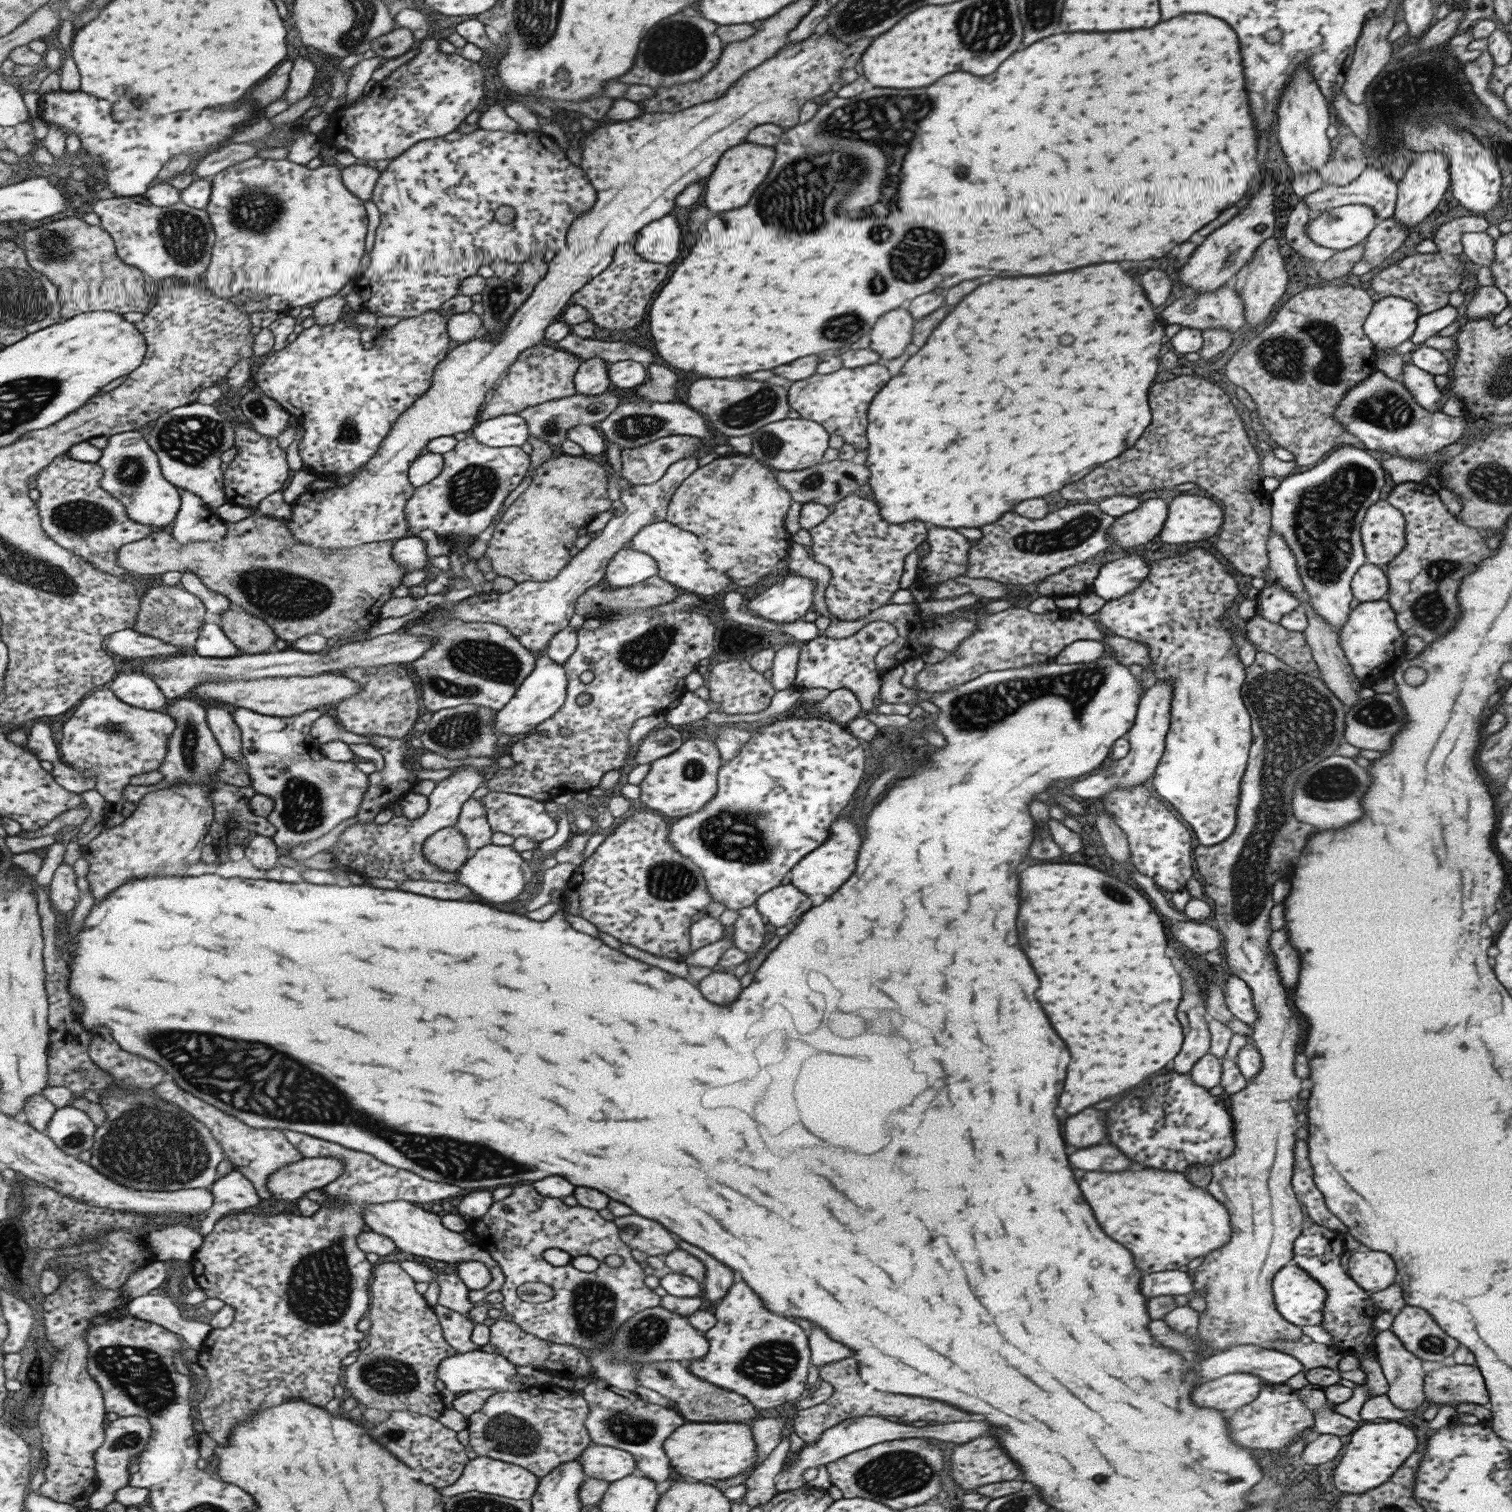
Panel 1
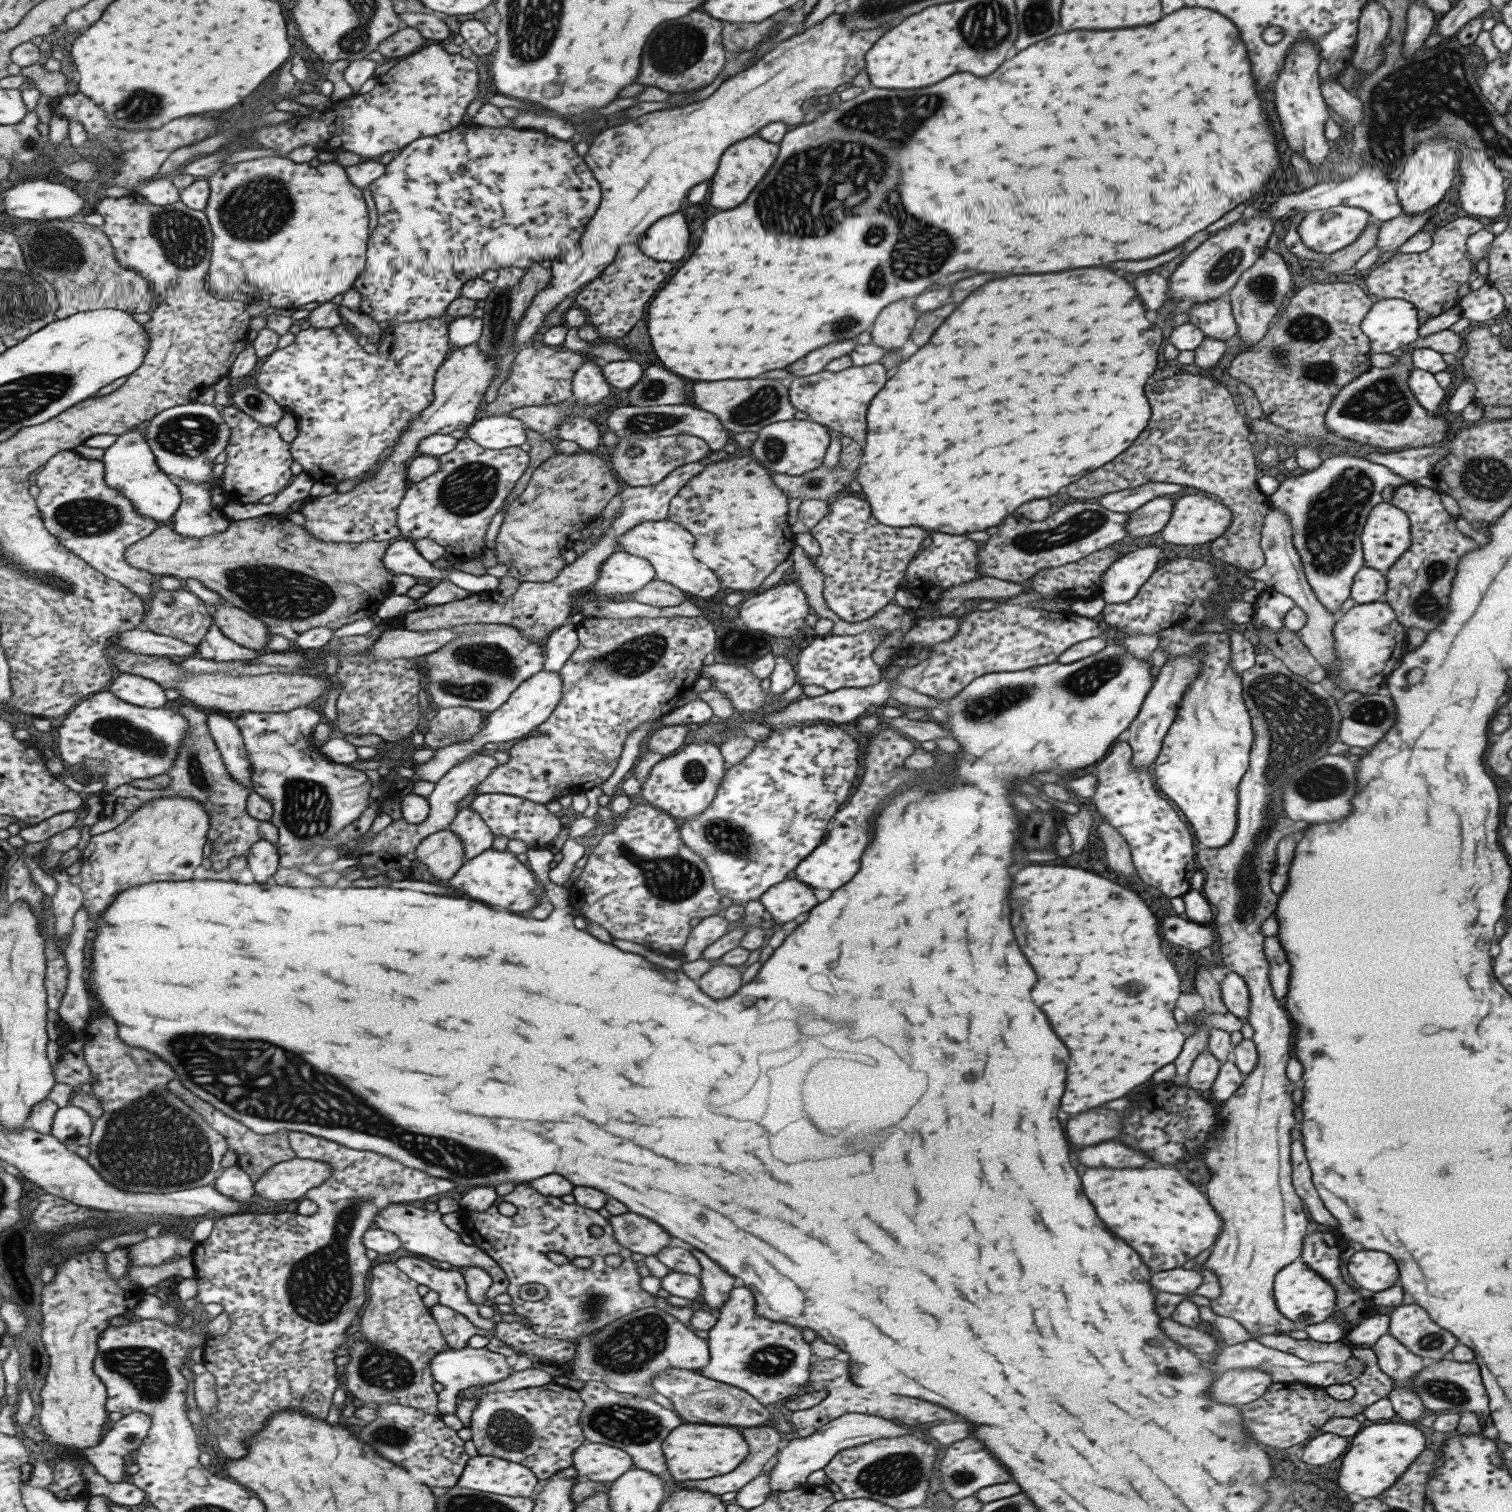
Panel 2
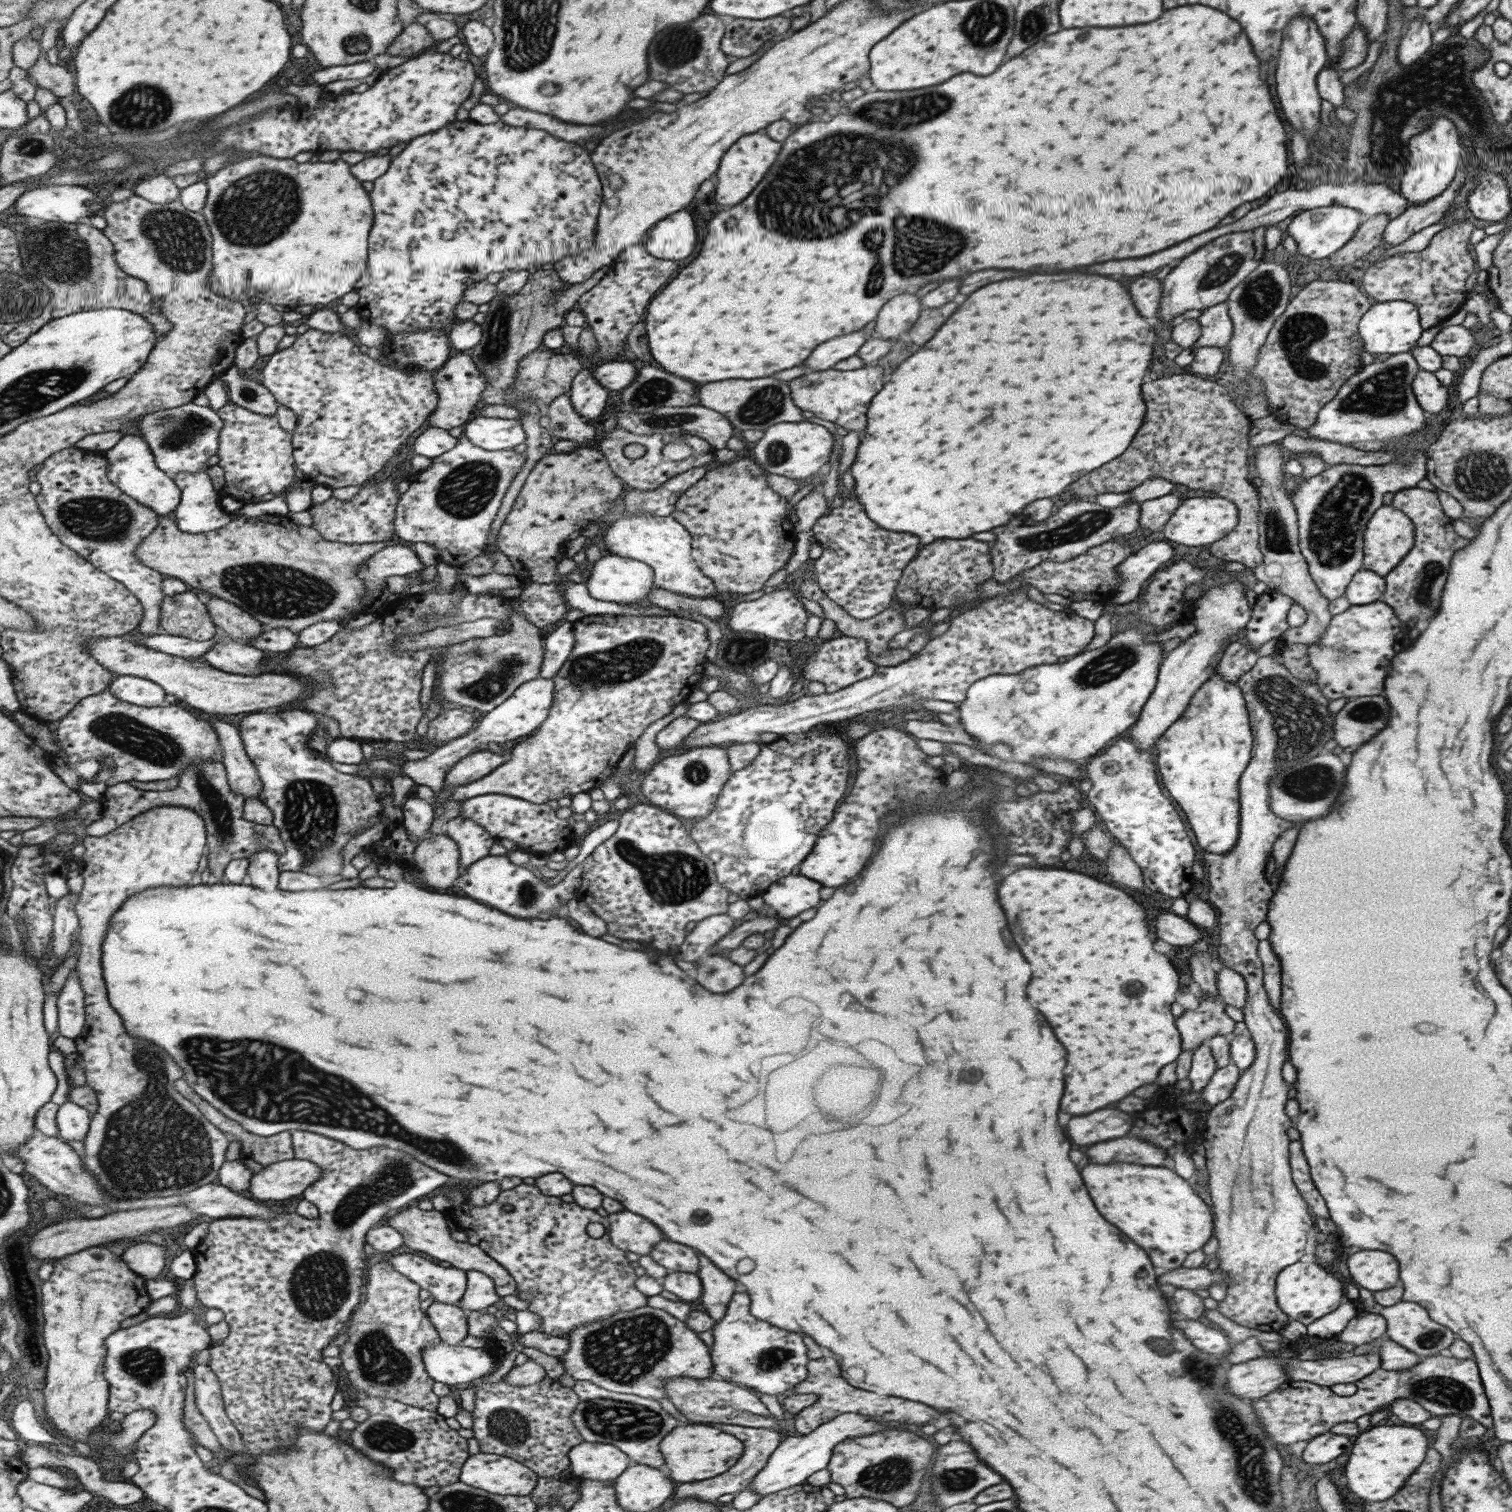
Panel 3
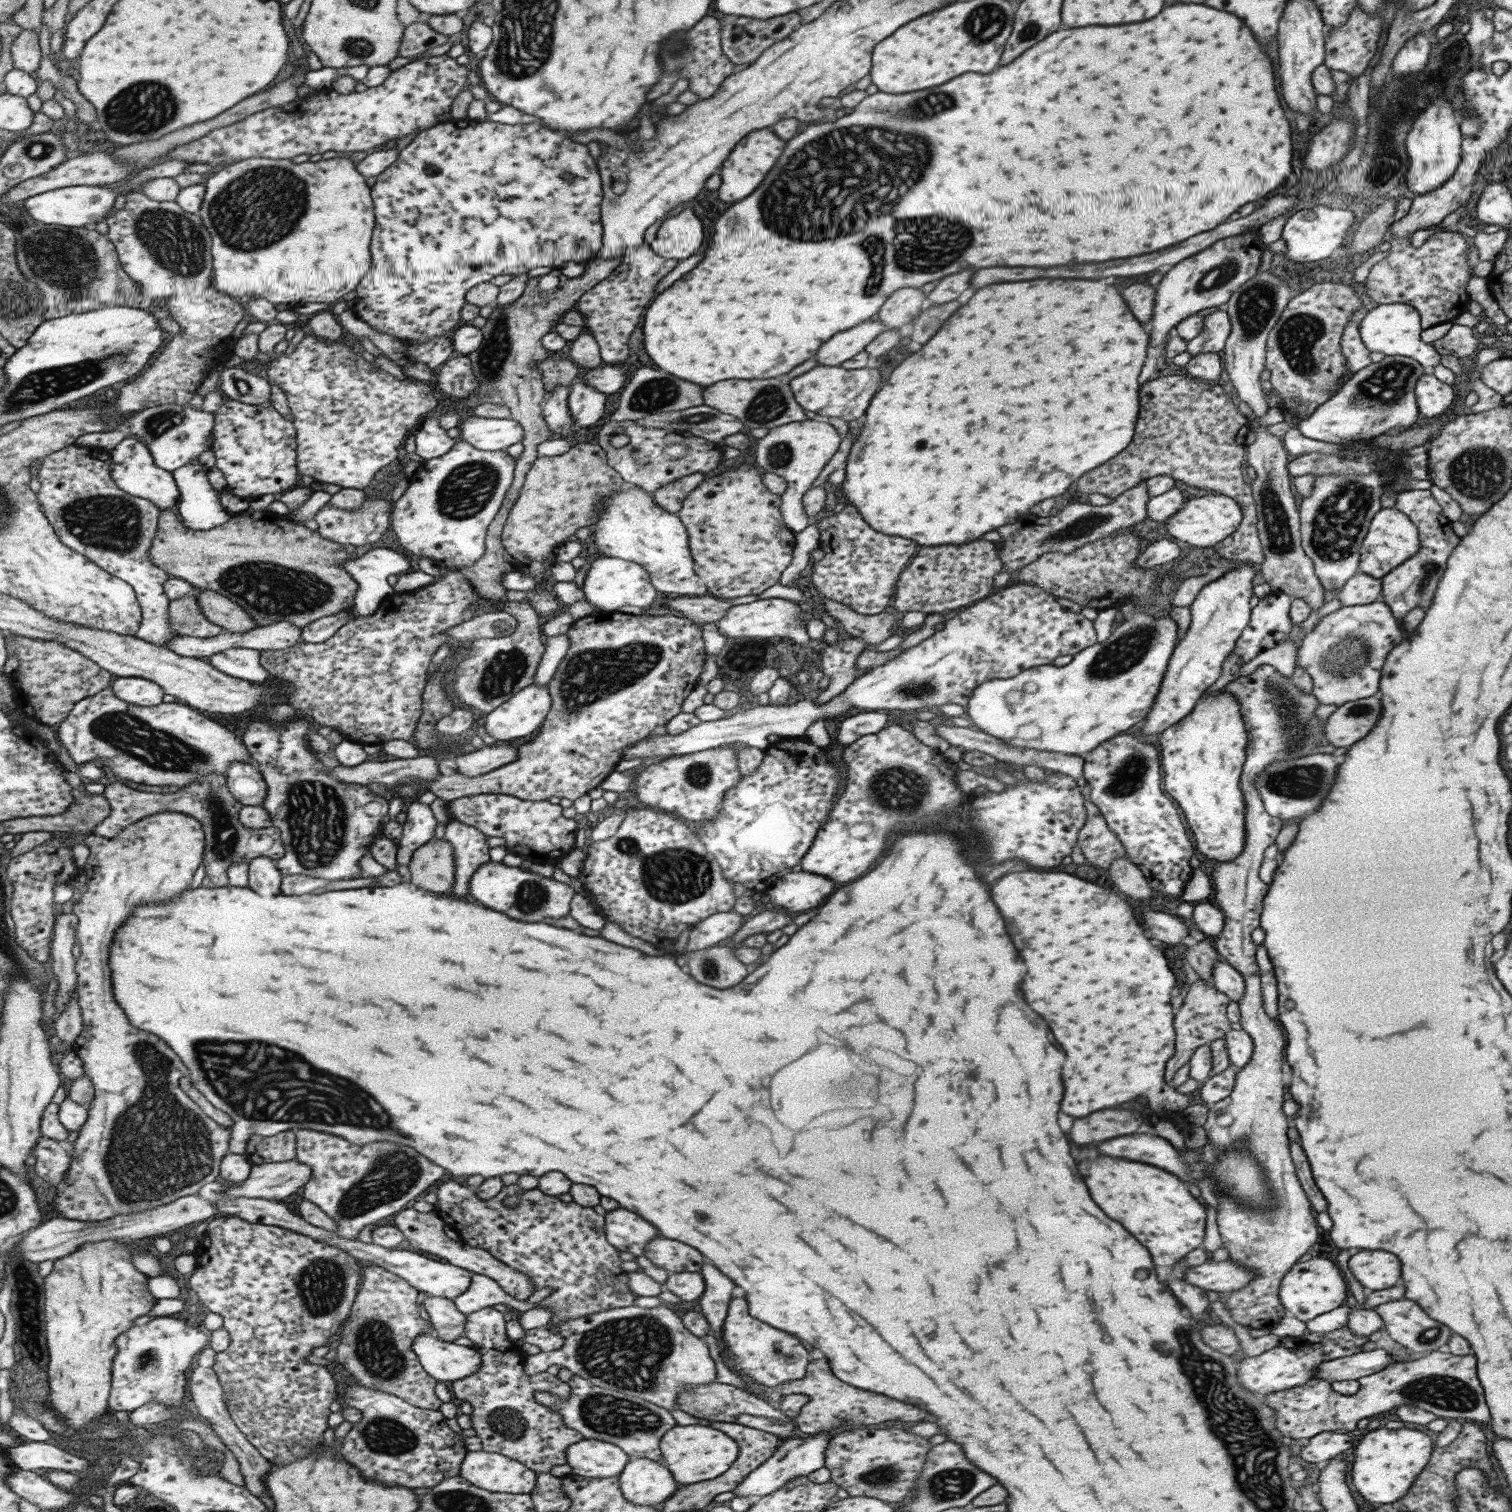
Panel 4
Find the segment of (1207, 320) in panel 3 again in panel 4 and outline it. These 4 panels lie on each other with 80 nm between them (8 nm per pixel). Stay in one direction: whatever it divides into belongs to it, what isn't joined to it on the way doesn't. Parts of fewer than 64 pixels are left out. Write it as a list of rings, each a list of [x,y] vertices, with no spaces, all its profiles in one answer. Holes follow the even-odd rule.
[[[1223,307],[1216,312],[1202,316],[1202,329],[1186,344],[1186,352],[1195,356],[1206,352],[1219,352],[1224,347],[1230,333],[1228,313]]]

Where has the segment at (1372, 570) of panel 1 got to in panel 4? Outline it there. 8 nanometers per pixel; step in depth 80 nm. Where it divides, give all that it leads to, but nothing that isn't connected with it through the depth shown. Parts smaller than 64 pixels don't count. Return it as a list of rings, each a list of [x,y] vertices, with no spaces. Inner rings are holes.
[[[1357,572],[1337,592],[1342,606],[1365,605],[1375,601],[1381,592],[1381,582],[1368,574]]]

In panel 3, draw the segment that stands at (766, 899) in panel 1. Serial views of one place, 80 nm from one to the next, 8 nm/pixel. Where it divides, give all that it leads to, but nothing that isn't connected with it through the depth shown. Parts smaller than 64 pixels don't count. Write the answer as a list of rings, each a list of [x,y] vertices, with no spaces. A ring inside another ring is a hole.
[[[787,875],[769,885],[761,894],[765,907],[771,906],[776,916],[786,921],[803,910],[819,904],[822,884],[803,875]]]

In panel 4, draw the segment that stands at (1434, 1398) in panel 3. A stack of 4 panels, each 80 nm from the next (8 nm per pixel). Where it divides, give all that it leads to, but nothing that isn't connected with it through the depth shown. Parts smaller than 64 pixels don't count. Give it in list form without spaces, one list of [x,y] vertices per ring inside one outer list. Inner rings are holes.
[[[1435,1350],[1418,1359],[1393,1361],[1379,1372],[1369,1373],[1357,1381],[1355,1394],[1345,1396],[1335,1392],[1328,1382],[1311,1379],[1301,1386],[1264,1395],[1264,1405],[1274,1410],[1274,1425],[1281,1436],[1294,1442],[1322,1432],[1349,1432],[1361,1418],[1403,1405],[1419,1407],[1446,1420],[1467,1420],[1480,1425],[1490,1420],[1483,1390],[1475,1378],[1475,1358],[1471,1353],[1455,1356]]]

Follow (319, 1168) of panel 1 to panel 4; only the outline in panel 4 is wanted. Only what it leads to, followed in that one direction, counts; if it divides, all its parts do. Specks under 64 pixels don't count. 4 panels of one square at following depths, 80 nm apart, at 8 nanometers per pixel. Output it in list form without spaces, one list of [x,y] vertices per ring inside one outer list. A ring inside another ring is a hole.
[[[296,1158],[280,1163],[254,1164],[249,1178],[242,1184],[230,1184],[226,1197],[284,1200],[299,1192],[313,1177],[312,1168]]]

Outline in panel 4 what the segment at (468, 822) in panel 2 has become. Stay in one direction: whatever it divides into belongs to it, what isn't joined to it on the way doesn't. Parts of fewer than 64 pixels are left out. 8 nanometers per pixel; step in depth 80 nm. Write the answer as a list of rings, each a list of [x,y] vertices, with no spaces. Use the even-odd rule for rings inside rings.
[[[450,820],[445,826],[444,839],[455,847],[456,856],[456,883],[454,884],[454,897],[463,898],[470,894],[470,882],[481,866],[491,861],[487,835],[475,826],[467,823]]]

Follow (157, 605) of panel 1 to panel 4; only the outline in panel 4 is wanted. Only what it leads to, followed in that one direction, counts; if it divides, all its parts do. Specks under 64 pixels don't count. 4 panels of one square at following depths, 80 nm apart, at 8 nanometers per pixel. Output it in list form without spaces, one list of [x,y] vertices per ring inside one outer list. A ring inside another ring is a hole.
[[[188,595],[170,602],[170,622],[173,622],[176,634],[197,638],[213,637],[226,631],[205,616],[197,598]]]

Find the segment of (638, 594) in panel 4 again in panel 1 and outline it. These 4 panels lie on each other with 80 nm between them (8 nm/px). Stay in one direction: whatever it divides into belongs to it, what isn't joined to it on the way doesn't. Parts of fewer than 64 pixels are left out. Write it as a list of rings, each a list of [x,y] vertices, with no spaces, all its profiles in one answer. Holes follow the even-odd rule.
[[[623,548],[609,559],[601,584],[611,588],[629,588],[656,576],[657,567],[651,556]]]

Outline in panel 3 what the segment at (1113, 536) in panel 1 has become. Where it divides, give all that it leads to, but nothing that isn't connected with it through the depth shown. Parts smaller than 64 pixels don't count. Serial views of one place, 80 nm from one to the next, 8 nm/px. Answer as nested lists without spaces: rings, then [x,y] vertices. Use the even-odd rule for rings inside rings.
[[[1170,492],[1159,498],[1142,502],[1139,509],[1138,527],[1160,531],[1167,523],[1167,519],[1171,518],[1180,501],[1176,494]]]

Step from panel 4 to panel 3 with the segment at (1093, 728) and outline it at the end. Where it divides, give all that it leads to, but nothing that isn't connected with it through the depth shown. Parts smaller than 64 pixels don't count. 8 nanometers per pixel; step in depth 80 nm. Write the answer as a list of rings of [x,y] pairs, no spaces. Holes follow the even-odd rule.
[[[1137,625],[1112,637],[1099,649],[1067,658],[1063,663],[1040,664],[1017,674],[990,674],[972,682],[965,698],[956,704],[958,724],[976,740],[976,748],[999,760],[1031,764],[1036,758],[1083,760],[1095,756],[1111,738],[1131,726],[1151,694],[1160,667],[1161,644],[1143,641],[1143,634],[1167,628]]]

